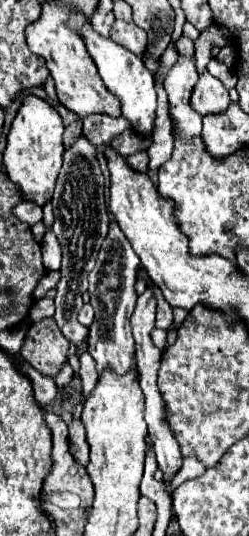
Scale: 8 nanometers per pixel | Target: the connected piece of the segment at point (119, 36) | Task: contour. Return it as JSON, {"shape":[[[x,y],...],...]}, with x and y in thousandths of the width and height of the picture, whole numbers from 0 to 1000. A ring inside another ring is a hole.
{"shape":[[[466,37],[466,45],[450,49],[450,60],[442,60],[442,71],[562,108],[586,101],[594,82],[602,82],[594,63],[570,52],[554,52],[546,45],[506,45],[490,37]]]}

